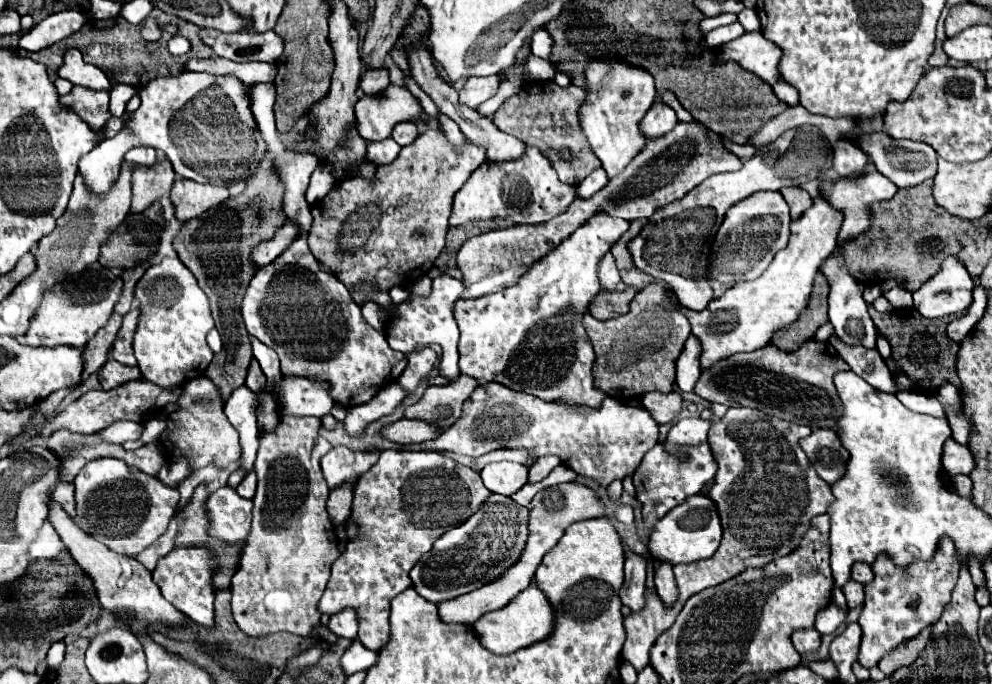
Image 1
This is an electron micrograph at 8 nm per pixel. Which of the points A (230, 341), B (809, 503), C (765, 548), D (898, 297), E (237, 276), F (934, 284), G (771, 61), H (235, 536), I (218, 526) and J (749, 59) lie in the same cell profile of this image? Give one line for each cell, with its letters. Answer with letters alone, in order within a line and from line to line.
A E
B C
D
F
G J
H I

